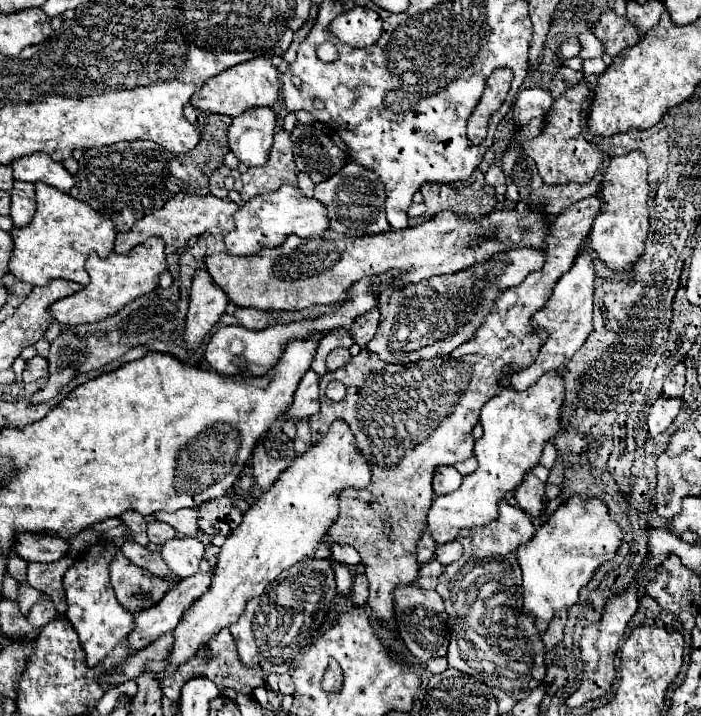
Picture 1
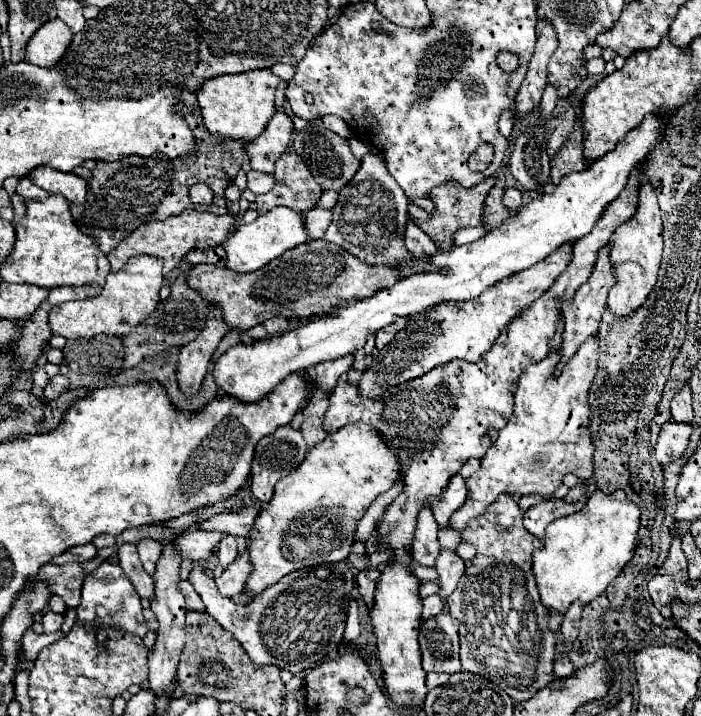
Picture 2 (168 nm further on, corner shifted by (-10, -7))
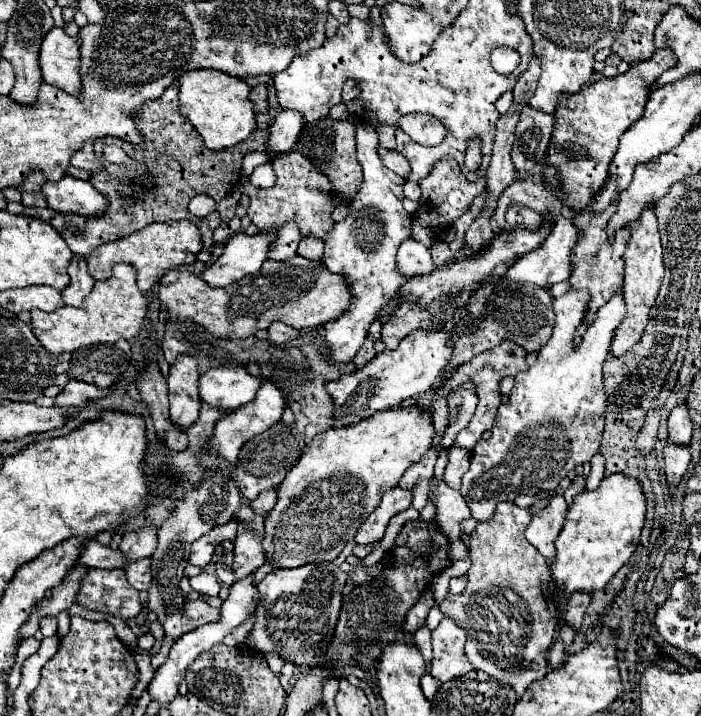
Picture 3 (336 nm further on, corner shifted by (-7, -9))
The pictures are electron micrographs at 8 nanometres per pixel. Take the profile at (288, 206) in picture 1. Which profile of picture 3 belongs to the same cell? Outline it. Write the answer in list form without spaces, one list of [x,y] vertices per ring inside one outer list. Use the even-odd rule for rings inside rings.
[[[277,228],[269,230],[269,232],[259,232],[259,234],[245,234],[245,232],[239,232],[235,236],[231,236],[223,248],[223,254],[213,262],[213,266],[209,266],[201,276],[205,278],[205,282],[209,282],[211,286],[229,286],[233,282],[239,282],[241,278],[249,276],[249,274],[255,274],[261,264],[267,260],[267,254],[273,246],[273,242],[277,240]]]

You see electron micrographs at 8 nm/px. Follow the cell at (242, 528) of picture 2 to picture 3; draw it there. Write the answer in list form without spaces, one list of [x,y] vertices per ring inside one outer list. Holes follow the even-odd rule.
[[[269,490],[269,492],[261,494],[257,500],[253,500],[249,506],[251,506],[251,510],[257,512],[257,514],[267,514],[267,512],[275,506],[275,500],[277,500],[275,496],[277,496],[277,492],[275,492],[275,490]]]

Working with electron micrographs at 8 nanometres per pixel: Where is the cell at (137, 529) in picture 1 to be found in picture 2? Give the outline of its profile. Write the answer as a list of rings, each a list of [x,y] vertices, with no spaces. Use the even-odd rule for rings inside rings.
[[[140,540],[138,542],[138,554],[140,554],[140,560],[144,564],[144,570],[148,574],[154,572],[154,566],[156,566],[156,560],[160,558],[160,552],[162,552],[162,544],[158,540]]]

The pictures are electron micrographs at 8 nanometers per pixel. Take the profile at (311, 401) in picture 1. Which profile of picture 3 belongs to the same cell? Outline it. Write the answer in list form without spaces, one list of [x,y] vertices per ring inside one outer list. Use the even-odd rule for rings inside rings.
[[[359,124],[357,160],[363,168],[363,184],[347,206],[347,218],[343,222],[335,222],[331,232],[325,236],[323,262],[329,270],[349,278],[353,294],[351,306],[345,314],[325,324],[325,340],[329,348],[329,356],[325,356],[325,360],[329,364],[345,364],[357,354],[367,338],[367,328],[373,318],[377,318],[377,310],[381,310],[381,306],[393,298],[397,286],[405,282],[405,276],[399,272],[395,260],[399,244],[411,236],[411,214],[407,214],[401,206],[405,180],[383,166],[377,148],[379,140],[373,126]]]

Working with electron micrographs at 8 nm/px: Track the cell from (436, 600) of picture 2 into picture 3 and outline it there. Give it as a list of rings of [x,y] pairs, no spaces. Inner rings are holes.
[[[423,624],[417,632],[415,632],[415,644],[417,648],[421,650],[423,658],[425,658],[425,664],[429,668],[429,662],[431,662],[431,630],[427,628],[427,624]]]

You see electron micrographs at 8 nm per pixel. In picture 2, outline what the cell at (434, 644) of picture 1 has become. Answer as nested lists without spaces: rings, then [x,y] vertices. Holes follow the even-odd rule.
[[[444,608],[436,618],[422,622],[420,648],[424,672],[460,672],[458,660],[458,620]]]

